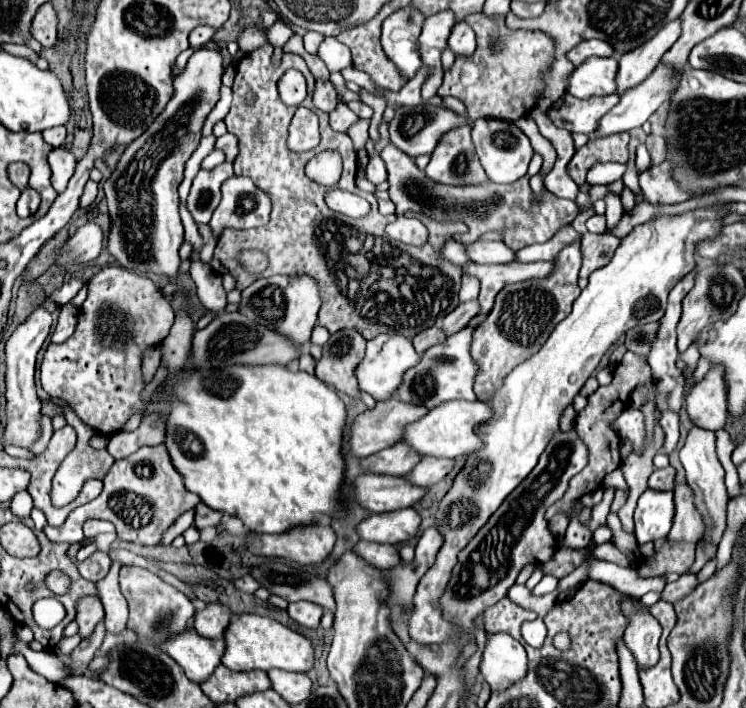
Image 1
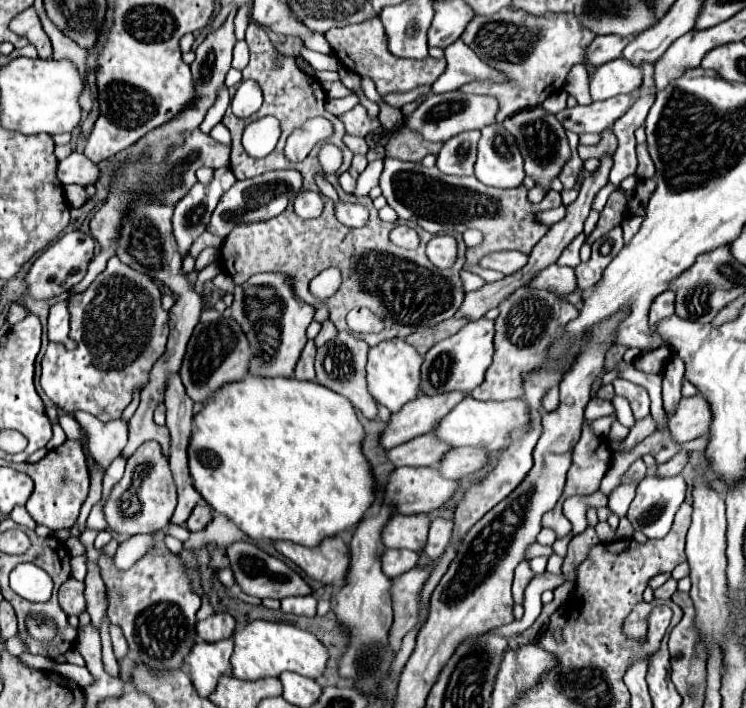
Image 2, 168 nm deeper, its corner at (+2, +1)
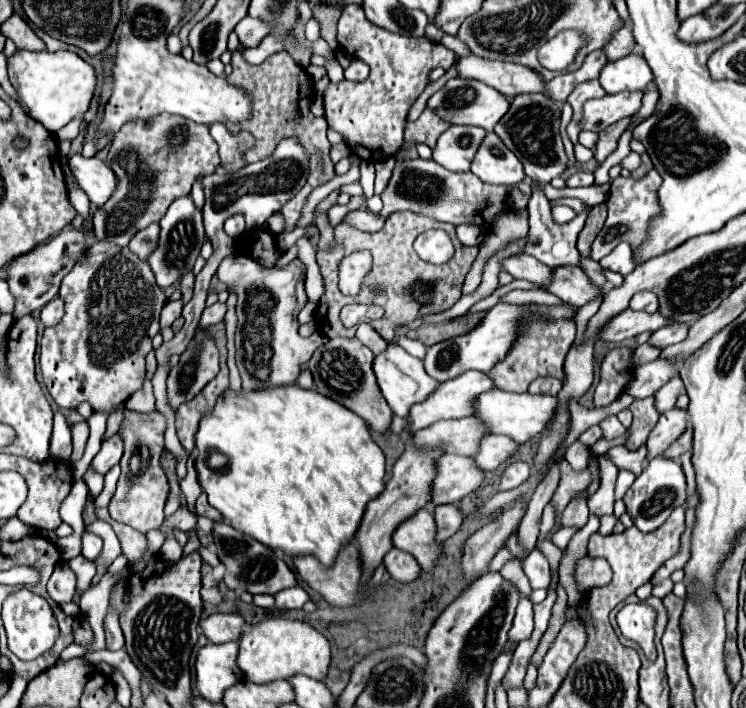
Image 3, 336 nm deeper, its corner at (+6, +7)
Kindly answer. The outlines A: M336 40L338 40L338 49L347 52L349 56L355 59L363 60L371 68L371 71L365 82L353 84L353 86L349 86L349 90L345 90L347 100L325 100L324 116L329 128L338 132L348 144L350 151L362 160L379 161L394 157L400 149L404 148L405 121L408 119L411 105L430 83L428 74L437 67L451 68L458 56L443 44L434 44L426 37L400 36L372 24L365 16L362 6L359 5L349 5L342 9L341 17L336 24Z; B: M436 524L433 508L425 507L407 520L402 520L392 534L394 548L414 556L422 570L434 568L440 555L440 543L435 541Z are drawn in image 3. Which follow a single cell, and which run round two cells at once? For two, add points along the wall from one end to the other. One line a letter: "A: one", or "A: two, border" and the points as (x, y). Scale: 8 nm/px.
A: one
B: one

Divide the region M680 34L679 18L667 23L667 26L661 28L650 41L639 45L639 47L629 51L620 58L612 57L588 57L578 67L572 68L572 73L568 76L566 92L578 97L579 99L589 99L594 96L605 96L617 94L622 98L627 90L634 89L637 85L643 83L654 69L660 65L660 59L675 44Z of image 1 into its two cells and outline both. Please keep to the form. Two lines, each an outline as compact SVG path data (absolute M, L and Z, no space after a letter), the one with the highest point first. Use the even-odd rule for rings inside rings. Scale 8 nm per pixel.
M679 18L667 23L650 41L639 45L618 58L616 74L616 94L622 98L627 90L643 83L654 69L660 65L660 59L675 44L680 34Z
M588 57L568 76L566 92L579 99L616 94L618 58Z

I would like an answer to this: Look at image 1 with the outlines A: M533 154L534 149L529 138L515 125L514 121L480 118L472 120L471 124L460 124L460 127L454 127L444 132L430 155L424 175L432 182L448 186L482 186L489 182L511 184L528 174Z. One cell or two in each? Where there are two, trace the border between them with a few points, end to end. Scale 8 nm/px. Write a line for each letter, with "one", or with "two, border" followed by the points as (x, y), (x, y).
A: two, border (470, 124), (469, 133), (476, 157), (490, 181)

